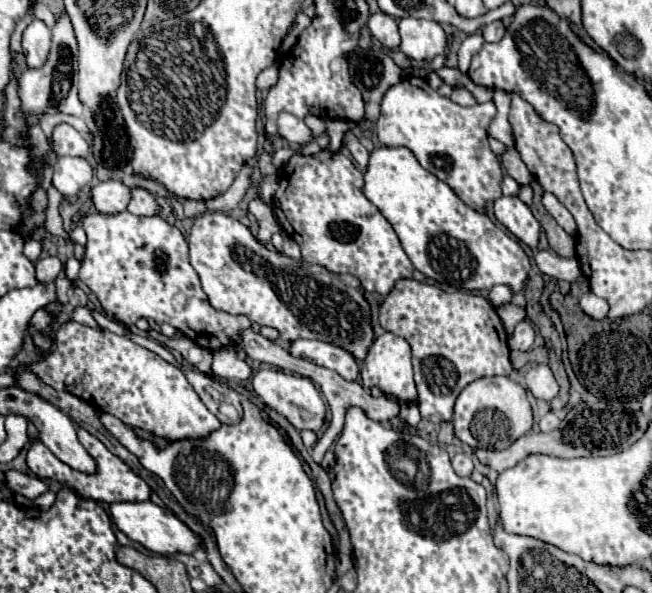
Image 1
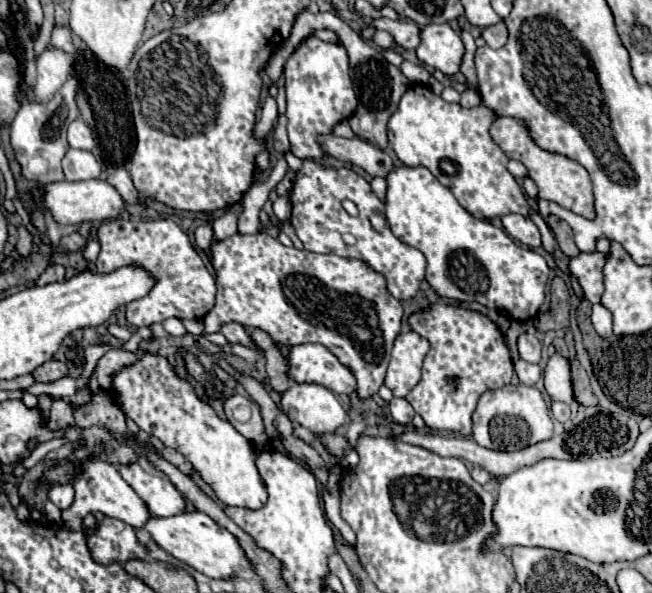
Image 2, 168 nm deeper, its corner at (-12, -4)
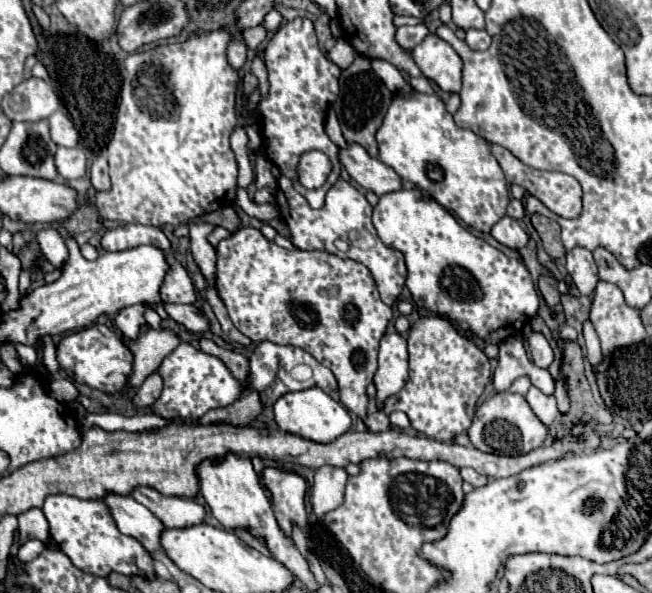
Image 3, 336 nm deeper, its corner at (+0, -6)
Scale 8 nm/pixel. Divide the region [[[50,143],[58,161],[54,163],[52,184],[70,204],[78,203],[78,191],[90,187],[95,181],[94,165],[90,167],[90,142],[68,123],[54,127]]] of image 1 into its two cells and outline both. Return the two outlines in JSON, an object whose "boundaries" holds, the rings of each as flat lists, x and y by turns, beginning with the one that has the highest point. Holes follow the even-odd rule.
{"boundaries":[[[58,123,54,127,50,143,57,157,90,157,90,142,78,130,68,123]],[[73,156,57,157,54,163,52,184,62,194,63,200,70,204,78,203,78,191,85,186,90,187,95,181,94,165,90,167,90,159]]]}

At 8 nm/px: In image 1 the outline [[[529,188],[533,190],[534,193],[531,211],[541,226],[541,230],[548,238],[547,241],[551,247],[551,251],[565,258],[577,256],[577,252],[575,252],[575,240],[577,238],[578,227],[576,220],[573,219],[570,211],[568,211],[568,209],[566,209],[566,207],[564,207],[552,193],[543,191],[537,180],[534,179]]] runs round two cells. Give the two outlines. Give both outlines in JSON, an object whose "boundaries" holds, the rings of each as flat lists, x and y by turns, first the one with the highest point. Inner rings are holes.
{"boundaries":[[[534,179,529,188,533,190,534,193,531,211,541,226,541,230,548,238,547,241,551,247,551,251,565,258,577,256,577,252,575,252,576,239,571,237,571,235,568,235,568,233,558,225,556,220,554,220,554,217,546,211,546,208,541,201,543,189,537,180]],[[543,191,541,201,546,208,546,211,554,217,554,220,573,238,577,238,578,227,576,220,573,219,570,211,552,195,549,191]]]}

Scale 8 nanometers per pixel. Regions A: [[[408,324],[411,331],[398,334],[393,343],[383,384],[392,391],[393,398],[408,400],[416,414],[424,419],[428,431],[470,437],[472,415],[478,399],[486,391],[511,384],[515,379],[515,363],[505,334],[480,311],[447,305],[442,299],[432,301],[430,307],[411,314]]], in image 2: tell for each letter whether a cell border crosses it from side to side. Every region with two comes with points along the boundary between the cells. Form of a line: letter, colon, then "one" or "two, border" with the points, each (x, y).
A: two, border (411, 330), (427, 341), (428, 350), (422, 362), (420, 380), (405, 395), (406, 397)

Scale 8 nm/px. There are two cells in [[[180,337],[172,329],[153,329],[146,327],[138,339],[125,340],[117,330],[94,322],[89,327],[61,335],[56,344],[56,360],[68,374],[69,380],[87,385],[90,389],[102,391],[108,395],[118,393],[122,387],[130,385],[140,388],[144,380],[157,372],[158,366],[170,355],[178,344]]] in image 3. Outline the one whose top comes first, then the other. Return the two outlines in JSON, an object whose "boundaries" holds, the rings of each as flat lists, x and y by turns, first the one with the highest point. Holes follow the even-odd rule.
{"boundaries":[[[94,322,89,327,61,335,56,344,56,360,68,374,69,380,87,385,90,389,108,395,118,393,127,385,133,369,133,353,126,345,125,338,117,330]],[[146,327,138,339,125,340,125,343,133,353,133,369,127,385,140,388,148,376,157,372,163,359,178,347,181,339,170,328]]]}

